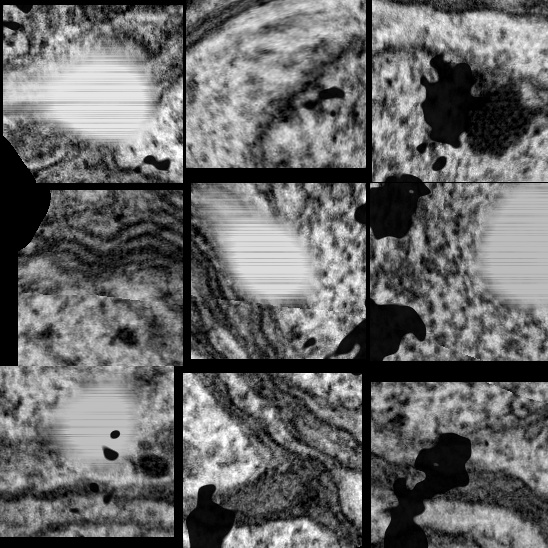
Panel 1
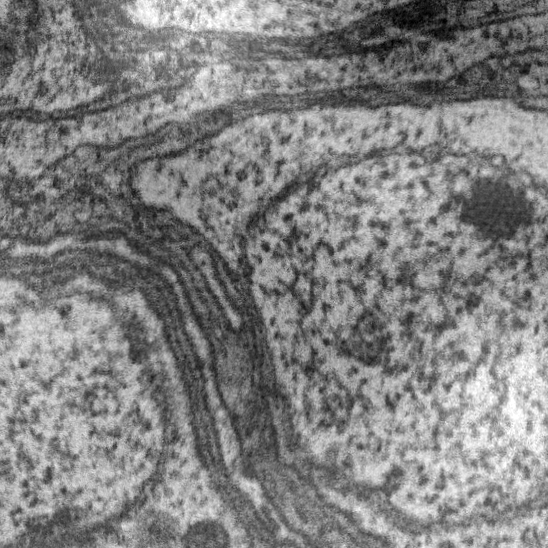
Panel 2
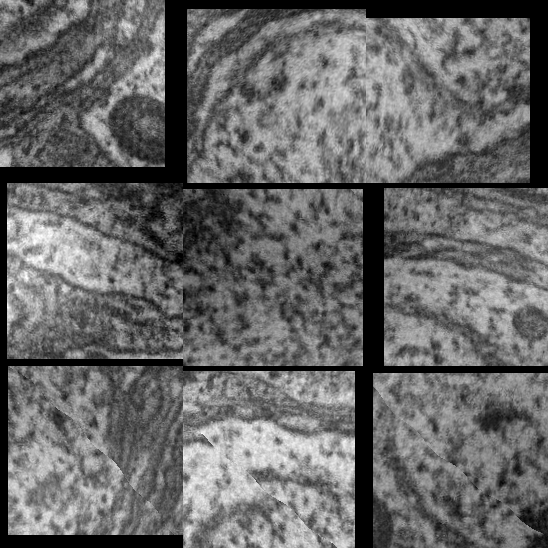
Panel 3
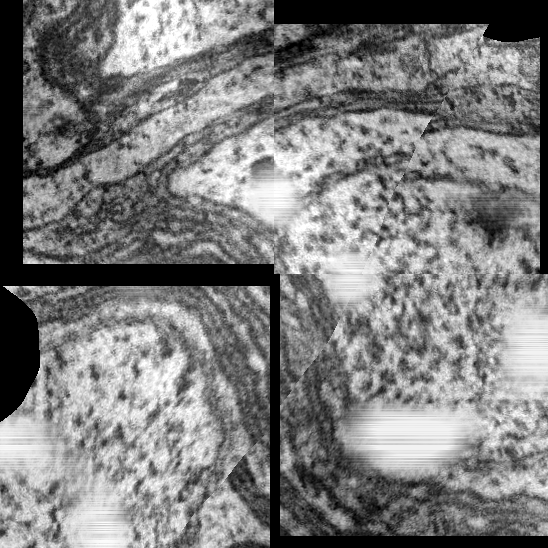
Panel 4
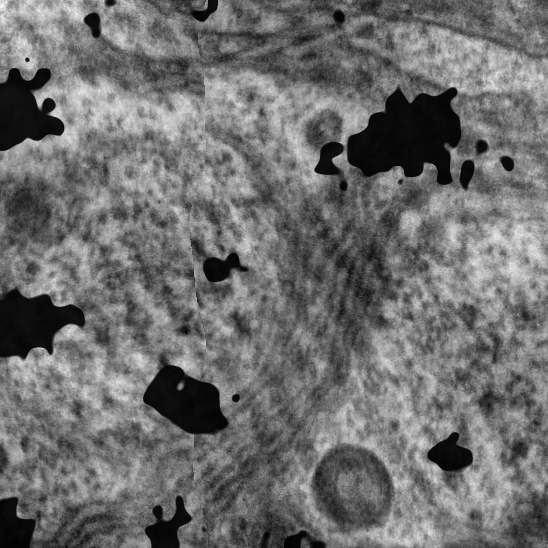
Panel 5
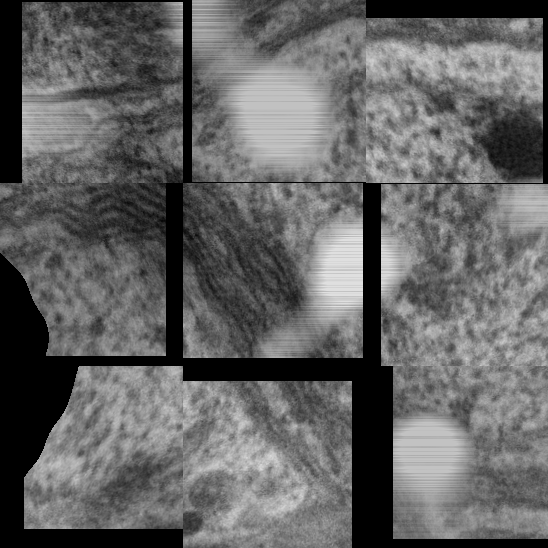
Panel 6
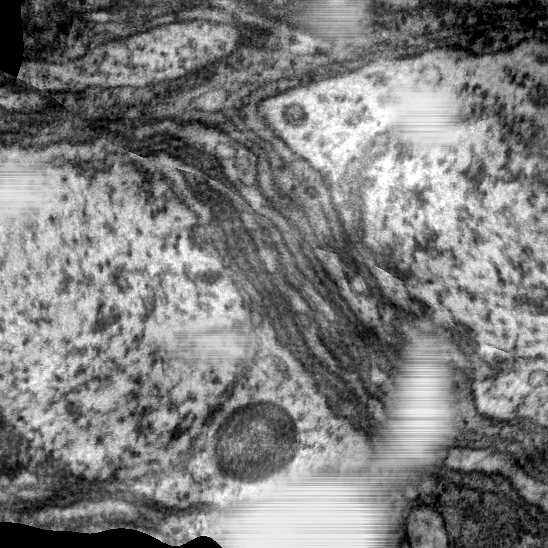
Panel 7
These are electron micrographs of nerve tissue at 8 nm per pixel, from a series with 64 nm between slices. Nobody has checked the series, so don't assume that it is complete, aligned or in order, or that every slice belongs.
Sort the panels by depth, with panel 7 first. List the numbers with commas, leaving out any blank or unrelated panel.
7, 5, 3, 4, 2, 6, 1

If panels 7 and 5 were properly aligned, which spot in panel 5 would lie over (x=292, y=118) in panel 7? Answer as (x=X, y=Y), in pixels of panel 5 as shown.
(x=327, y=135)

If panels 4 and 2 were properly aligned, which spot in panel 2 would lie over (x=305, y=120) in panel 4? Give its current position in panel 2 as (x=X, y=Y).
(x=310, y=114)

